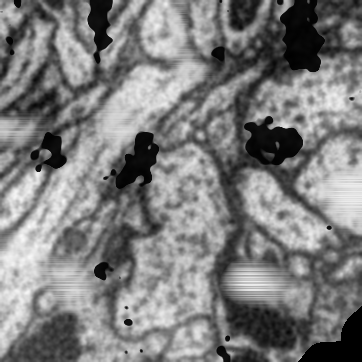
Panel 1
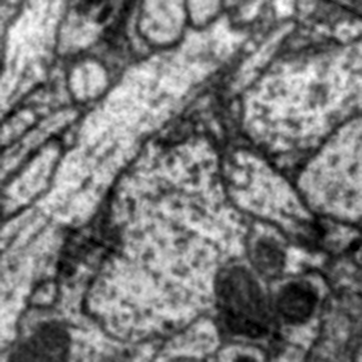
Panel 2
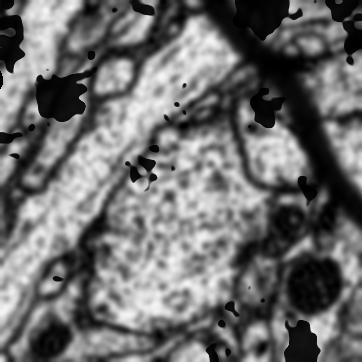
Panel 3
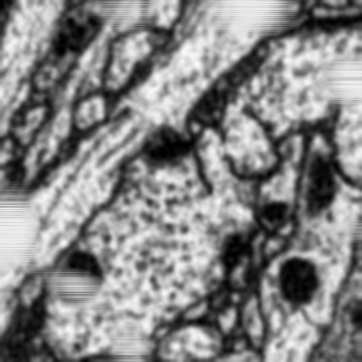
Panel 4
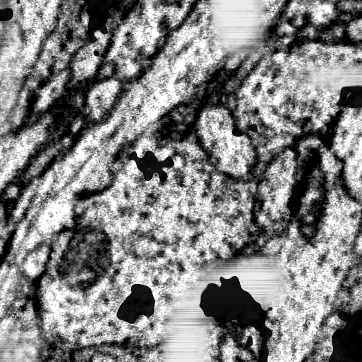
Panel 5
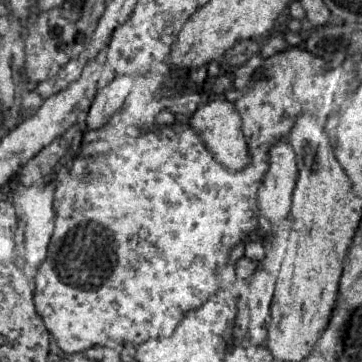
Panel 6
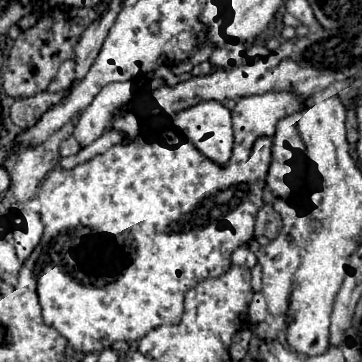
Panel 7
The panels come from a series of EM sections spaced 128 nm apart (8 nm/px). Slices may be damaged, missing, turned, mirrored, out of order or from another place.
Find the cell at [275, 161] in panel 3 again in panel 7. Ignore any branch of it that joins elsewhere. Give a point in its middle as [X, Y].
[208, 126]

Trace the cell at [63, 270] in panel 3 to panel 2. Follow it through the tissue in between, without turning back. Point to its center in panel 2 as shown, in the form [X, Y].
[45, 295]

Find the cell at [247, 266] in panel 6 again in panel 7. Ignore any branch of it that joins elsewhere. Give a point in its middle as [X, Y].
[242, 257]

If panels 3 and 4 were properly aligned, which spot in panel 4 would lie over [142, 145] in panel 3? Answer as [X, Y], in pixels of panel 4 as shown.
[124, 171]

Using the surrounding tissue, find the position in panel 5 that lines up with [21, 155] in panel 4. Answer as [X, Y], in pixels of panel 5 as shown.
[27, 138]

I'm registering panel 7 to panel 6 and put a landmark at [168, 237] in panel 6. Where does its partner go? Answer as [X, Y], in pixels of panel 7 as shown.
[179, 230]

